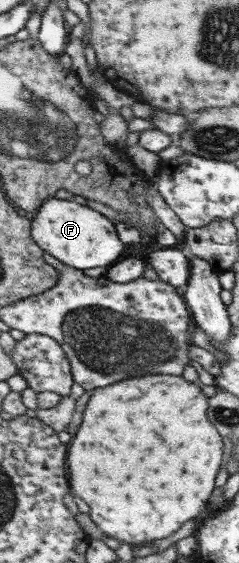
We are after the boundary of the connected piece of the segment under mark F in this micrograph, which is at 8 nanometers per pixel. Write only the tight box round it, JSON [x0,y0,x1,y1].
[32,197,123,270]

